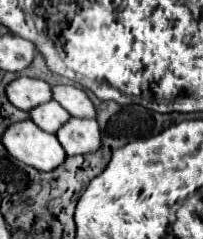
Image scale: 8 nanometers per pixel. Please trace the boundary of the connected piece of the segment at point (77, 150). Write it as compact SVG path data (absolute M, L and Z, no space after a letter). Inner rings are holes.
M69 118L63 128L57 130L57 140L65 148L67 156L89 154L101 146L101 130L95 120Z

